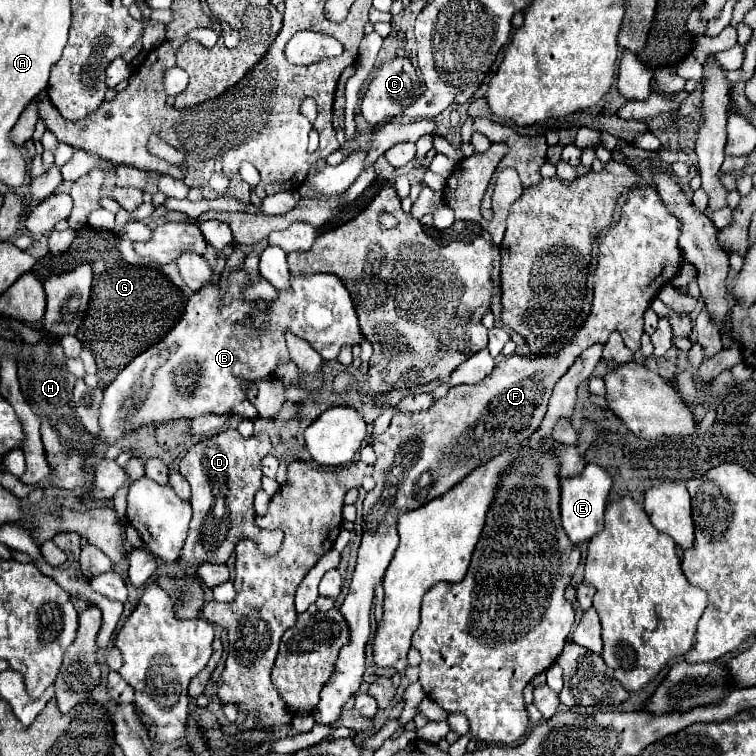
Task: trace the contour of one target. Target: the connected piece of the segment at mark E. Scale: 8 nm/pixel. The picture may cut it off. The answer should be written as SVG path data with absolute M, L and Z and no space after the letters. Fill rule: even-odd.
M586 463L578 475L564 479L562 499L560 499L562 525L574 545L592 539L604 527L604 509L606 509L610 489L612 489L612 475L596 463Z

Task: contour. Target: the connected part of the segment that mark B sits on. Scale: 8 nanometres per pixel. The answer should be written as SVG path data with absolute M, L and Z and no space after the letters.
M244 265L240 269L228 273L228 283L224 289L224 297L220 295L220 283L206 283L200 291L186 299L186 307L178 323L168 331L164 341L148 347L144 353L136 355L132 363L128 363L122 373L104 389L104 399L100 405L100 433L94 437L96 445L114 445L126 433L136 431L140 427L172 423L178 419L196 419L204 413L214 415L240 415L246 419L258 419L256 407L248 401L242 383L256 383L268 377L274 377L276 367L280 363L290 361L286 349L286 331L296 337L304 337L322 357L336 359L344 345L362 343L364 335L358 327L358 317L350 299L348 289L336 275L294 275L290 277L290 289L278 291L274 301L268 301L266 309L260 307L258 301L244 301L242 291L250 283L248 271Z

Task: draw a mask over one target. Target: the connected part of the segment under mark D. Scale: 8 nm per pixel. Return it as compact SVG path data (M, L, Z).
M226 429L206 441L190 447L180 461L180 473L188 479L192 495L192 521L186 543L180 553L180 567L188 571L198 563L226 563L240 539L256 539L260 551L274 555L283 541L282 531L261 530L254 523L254 495L260 489L260 463L270 453L272 443L266 433L244 439L236 429Z

